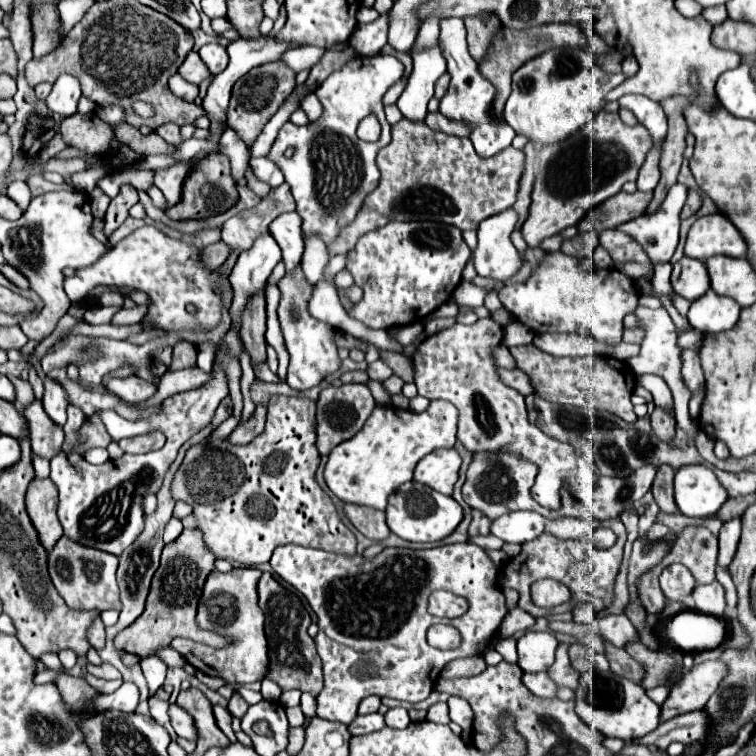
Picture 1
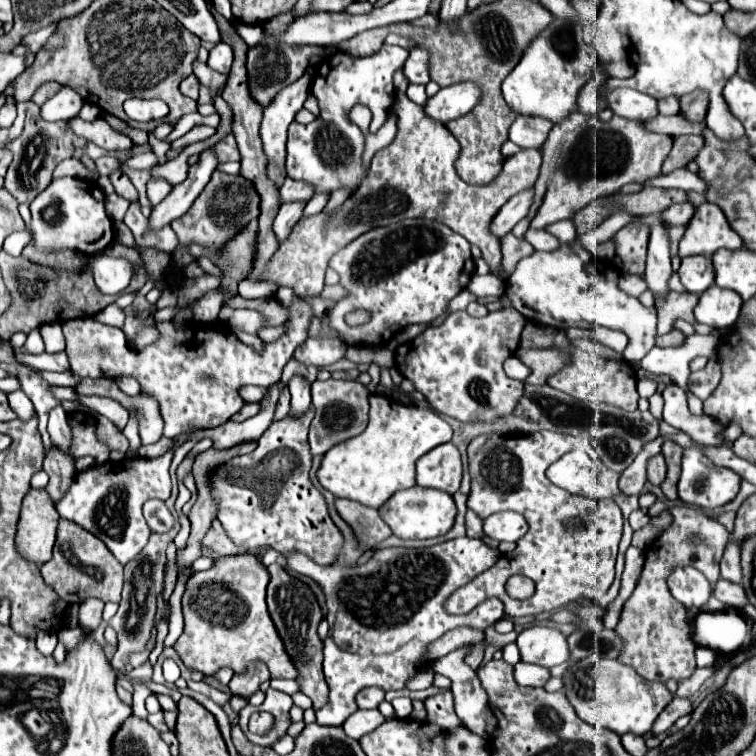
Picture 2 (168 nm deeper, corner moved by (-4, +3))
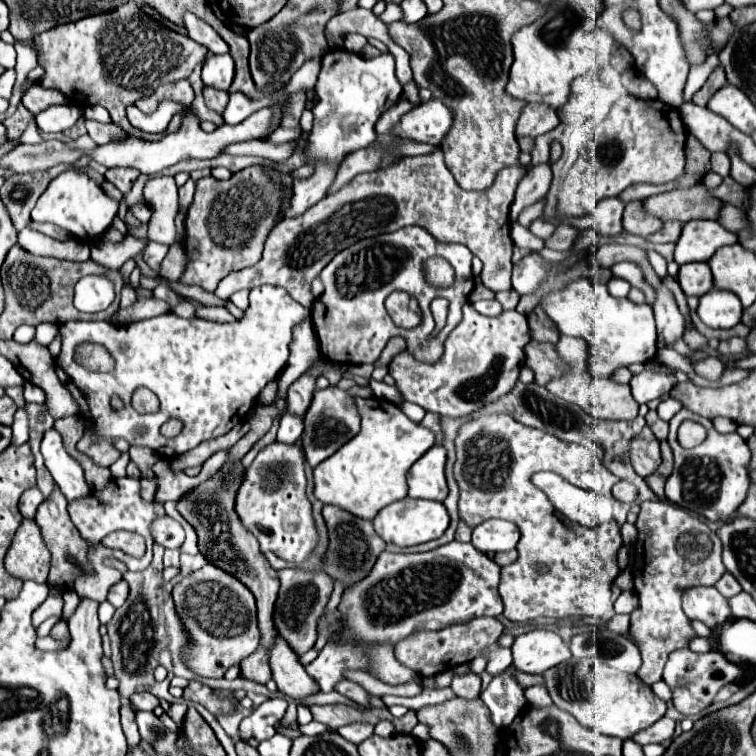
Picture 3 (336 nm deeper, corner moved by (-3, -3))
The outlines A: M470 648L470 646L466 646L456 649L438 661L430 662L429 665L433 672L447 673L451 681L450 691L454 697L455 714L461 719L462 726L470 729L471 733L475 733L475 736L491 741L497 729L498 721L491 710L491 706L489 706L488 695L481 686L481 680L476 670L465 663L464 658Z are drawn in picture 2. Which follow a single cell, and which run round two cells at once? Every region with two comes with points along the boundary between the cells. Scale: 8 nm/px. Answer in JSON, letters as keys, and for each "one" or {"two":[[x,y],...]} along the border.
{"A":"one"}

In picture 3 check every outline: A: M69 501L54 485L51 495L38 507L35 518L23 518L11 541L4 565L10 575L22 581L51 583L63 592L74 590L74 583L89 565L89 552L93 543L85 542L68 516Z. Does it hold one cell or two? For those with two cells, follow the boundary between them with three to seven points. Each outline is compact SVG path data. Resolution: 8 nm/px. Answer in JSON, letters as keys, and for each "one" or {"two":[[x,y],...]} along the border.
{"A":{"two":[[35,518],[42,540],[50,553],[47,581]]}}

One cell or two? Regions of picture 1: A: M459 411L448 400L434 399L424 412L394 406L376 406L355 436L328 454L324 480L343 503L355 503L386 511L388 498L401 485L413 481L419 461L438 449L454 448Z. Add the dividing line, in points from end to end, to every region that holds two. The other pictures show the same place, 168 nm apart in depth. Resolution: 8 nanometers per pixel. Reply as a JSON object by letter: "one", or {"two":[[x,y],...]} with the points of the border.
{"A":"one"}

